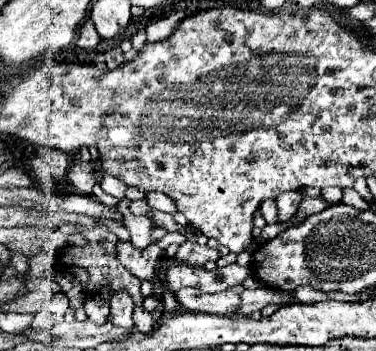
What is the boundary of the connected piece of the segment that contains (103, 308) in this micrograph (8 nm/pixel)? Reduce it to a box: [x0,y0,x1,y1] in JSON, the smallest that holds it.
[85,294,109,322]

